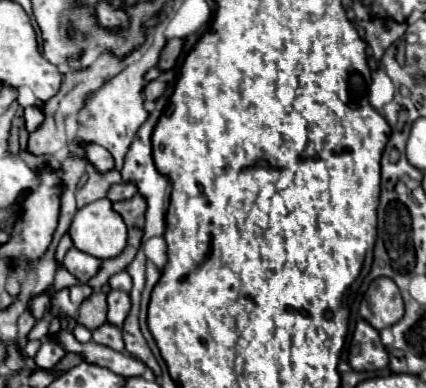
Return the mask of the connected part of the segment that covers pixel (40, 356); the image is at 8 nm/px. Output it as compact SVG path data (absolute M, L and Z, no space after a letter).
M43 341L39 353L35 355L35 363L41 369L51 369L63 359L63 355L65 355L65 351L63 351L61 345L57 345L53 341Z

